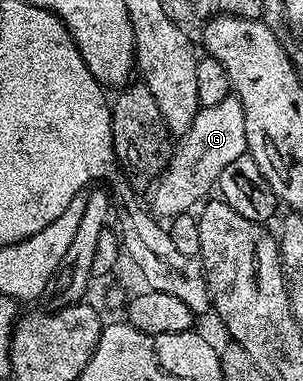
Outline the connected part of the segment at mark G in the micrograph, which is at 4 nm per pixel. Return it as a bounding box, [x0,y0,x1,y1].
[151,95,247,219]

